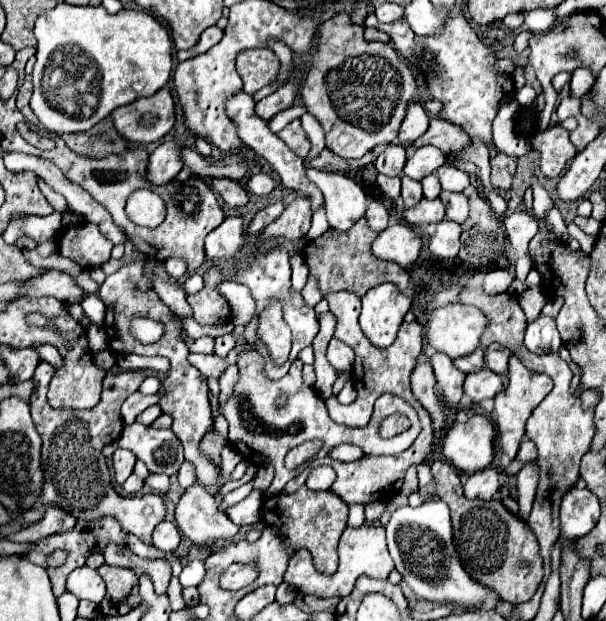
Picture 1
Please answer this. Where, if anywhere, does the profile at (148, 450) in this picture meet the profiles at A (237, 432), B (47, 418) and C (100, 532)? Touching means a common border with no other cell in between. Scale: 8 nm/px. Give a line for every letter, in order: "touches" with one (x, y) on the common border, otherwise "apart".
A: apart
B: touches (120, 432)
C: apart

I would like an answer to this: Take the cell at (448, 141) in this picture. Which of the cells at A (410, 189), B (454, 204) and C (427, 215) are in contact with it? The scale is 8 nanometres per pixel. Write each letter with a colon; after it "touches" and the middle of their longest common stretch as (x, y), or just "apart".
A: apart
B: apart
C: apart

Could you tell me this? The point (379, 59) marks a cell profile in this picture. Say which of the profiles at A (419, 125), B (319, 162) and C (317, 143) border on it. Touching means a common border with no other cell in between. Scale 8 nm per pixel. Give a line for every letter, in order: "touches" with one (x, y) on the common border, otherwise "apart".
A: touches (403, 117)
B: touches (347, 157)
C: touches (320, 126)

